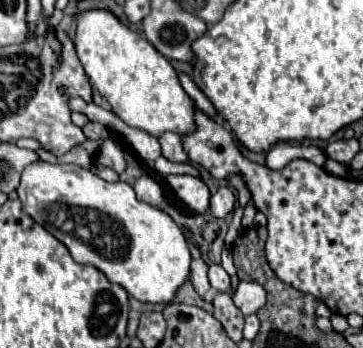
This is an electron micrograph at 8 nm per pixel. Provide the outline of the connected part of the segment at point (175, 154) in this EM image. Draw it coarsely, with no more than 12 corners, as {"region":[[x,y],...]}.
{"region":[[166,132],[158,140],[162,156],[170,162],[186,162],[182,138]]}

